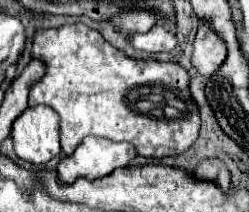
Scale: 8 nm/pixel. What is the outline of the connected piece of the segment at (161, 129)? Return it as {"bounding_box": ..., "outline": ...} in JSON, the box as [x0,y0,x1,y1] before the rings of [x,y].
{"bounding_box":[29,24,199,158],"outline":[[[85,24],[39,28],[31,56],[45,63],[45,74],[29,88],[29,106],[47,104],[61,116],[61,148],[67,156],[87,136],[131,142],[145,158],[181,154],[199,136],[199,106],[189,92],[189,72],[177,62],[131,58]]]}

